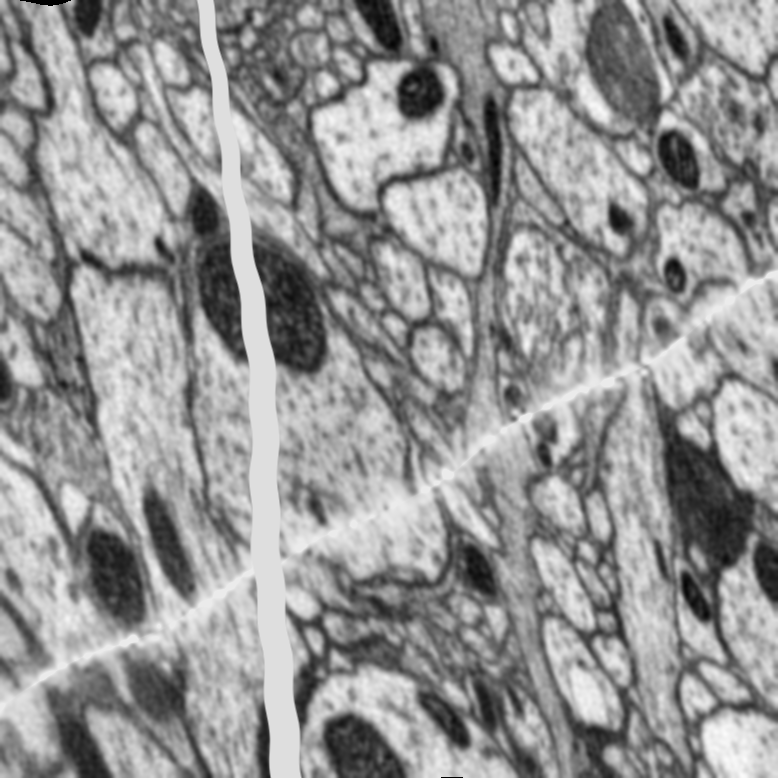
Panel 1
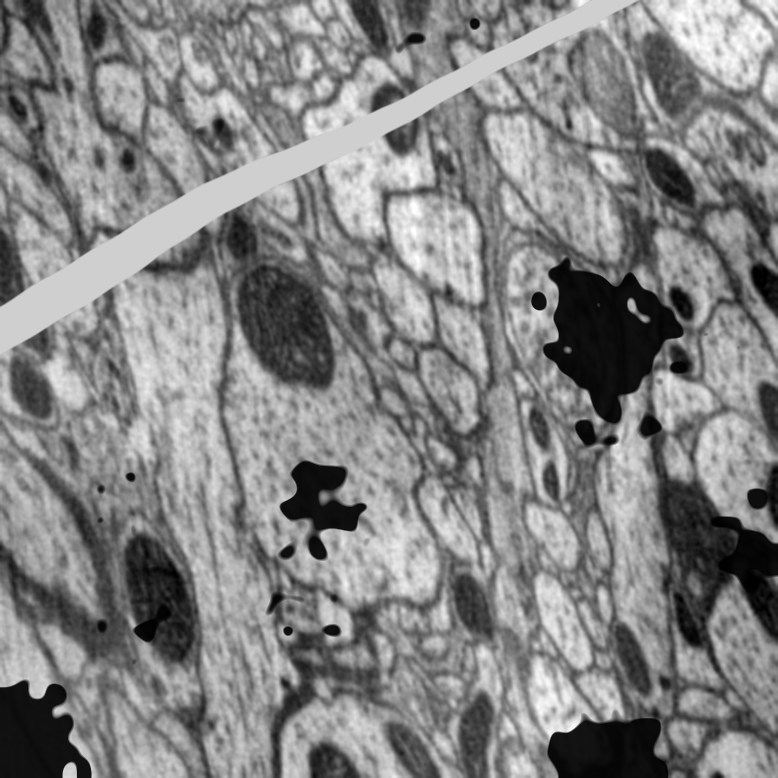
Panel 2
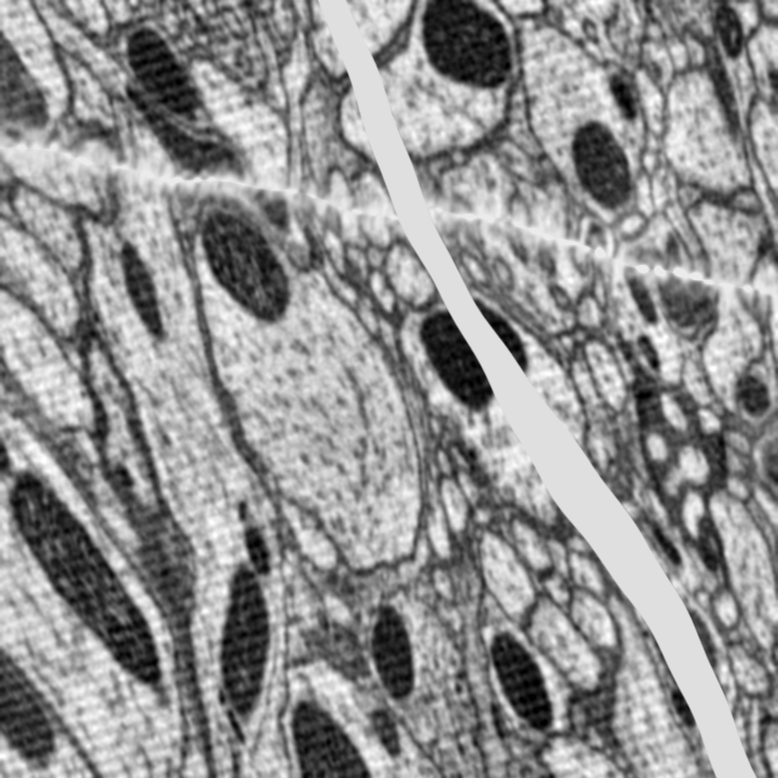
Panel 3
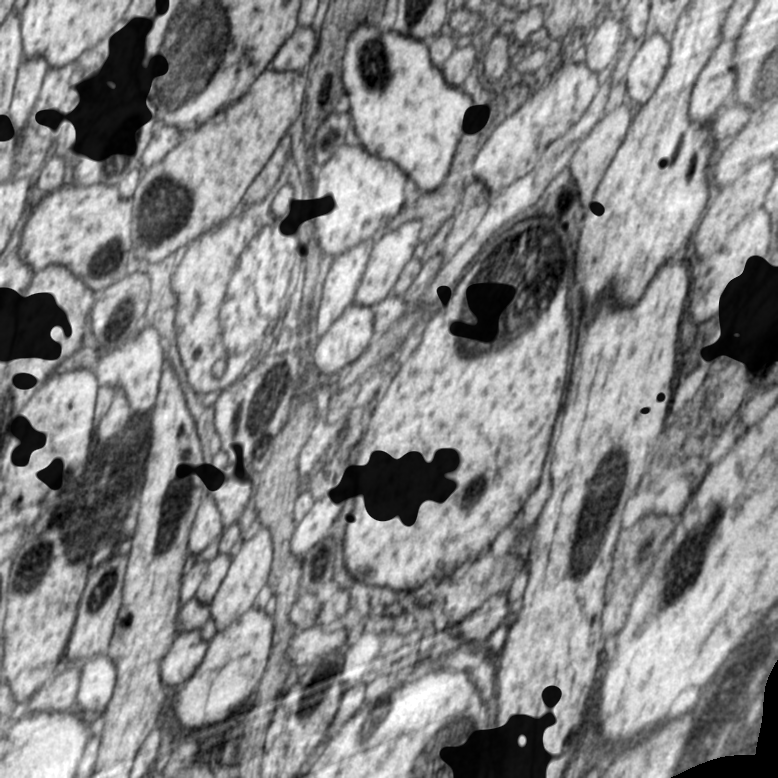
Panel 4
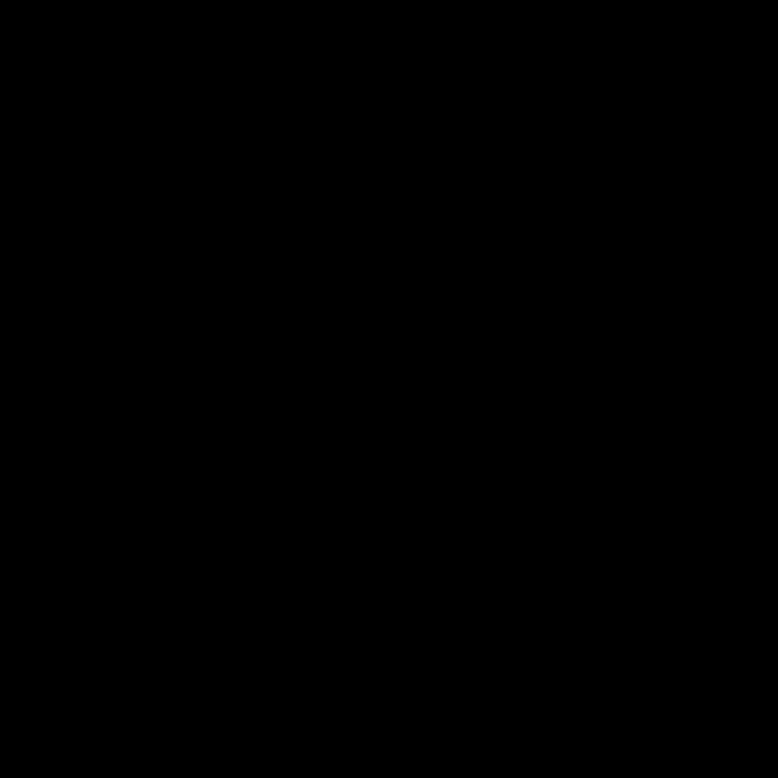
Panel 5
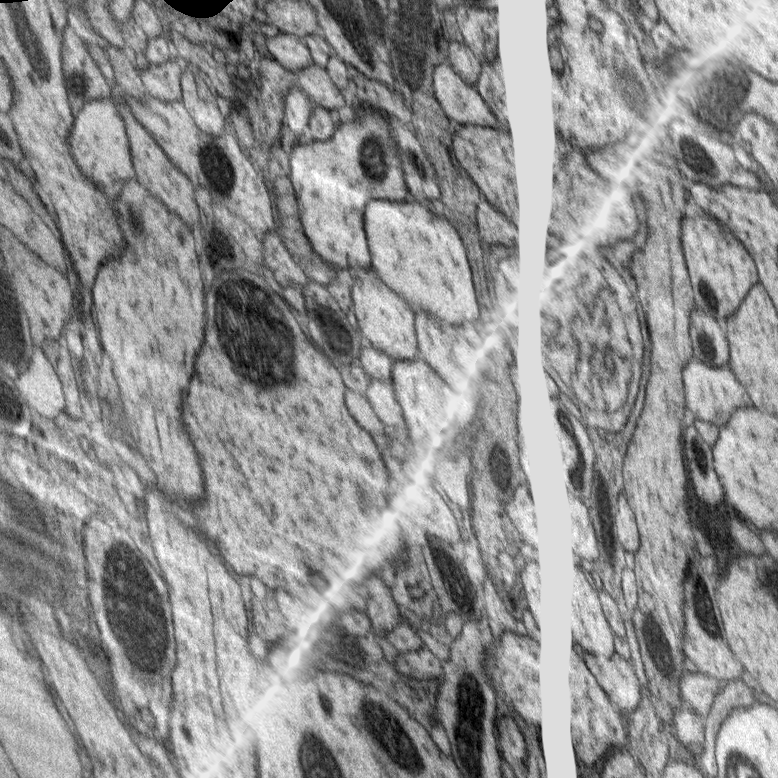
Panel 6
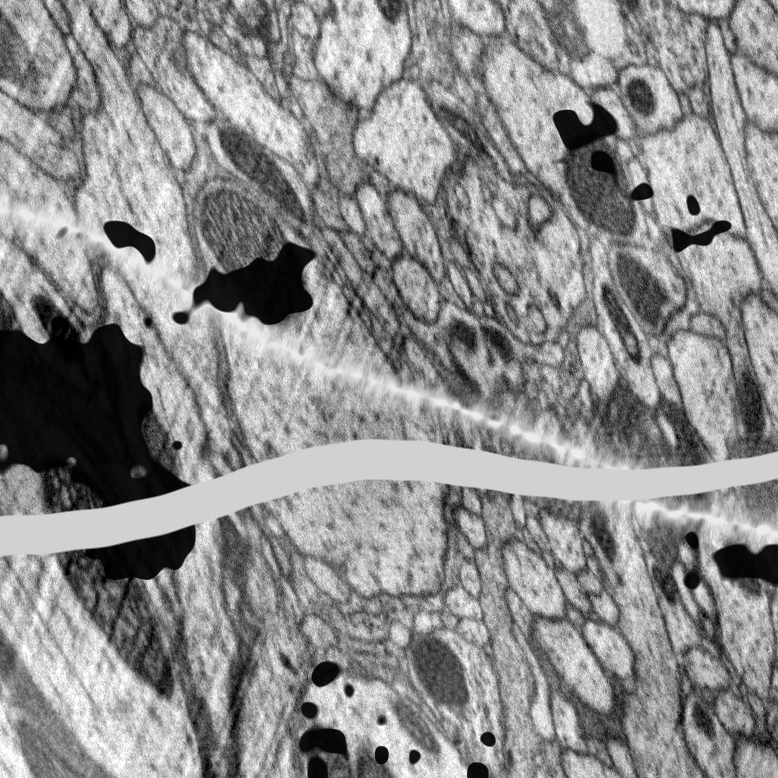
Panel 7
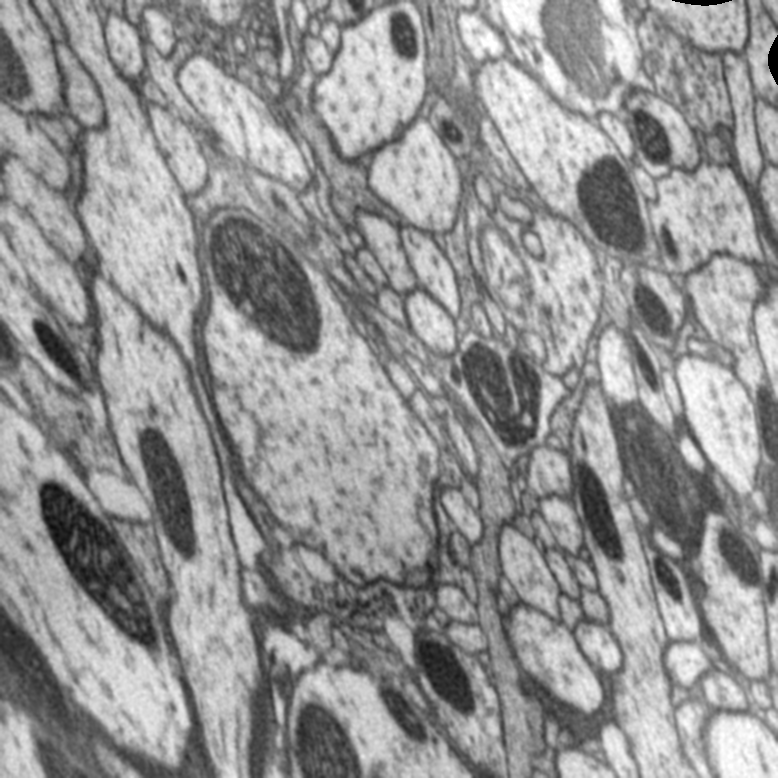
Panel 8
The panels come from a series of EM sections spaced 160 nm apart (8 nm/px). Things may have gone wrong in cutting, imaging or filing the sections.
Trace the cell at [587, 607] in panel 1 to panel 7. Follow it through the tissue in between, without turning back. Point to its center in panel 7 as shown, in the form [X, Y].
[538, 585]

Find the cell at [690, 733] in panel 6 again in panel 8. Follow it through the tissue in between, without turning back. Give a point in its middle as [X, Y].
[685, 663]

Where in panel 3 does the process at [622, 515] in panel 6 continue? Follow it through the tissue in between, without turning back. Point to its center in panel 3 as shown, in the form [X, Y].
[533, 548]

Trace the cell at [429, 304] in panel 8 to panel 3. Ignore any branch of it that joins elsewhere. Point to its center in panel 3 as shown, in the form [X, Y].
[410, 277]

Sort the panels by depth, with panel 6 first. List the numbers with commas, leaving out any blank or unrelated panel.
6, 2, 1, 4, 8, 7, 3

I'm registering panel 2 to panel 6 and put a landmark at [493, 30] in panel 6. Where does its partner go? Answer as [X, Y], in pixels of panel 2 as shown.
[515, 12]

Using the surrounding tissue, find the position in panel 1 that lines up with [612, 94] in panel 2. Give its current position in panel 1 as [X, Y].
[634, 86]

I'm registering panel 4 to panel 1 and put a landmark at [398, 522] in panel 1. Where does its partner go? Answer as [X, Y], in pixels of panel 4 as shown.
[393, 532]

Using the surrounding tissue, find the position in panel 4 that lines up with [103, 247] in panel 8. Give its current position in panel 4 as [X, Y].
[674, 247]

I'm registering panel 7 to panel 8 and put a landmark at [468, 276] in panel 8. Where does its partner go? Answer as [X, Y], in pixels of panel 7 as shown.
[460, 264]

